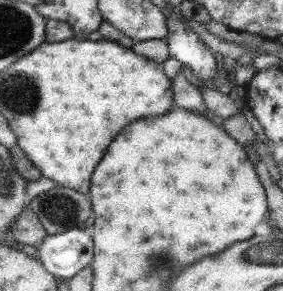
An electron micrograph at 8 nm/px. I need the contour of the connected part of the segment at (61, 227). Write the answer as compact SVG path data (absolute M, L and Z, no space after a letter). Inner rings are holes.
M59 186L31 199L29 209L48 235L83 227L92 215L88 195Z

